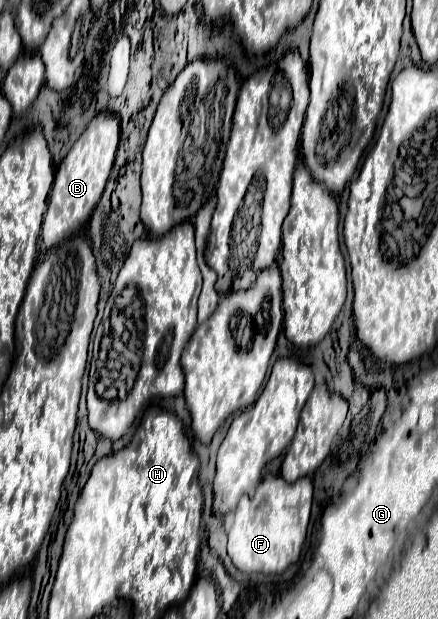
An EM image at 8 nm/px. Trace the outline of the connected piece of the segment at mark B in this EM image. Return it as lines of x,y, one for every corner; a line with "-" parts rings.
99,113
83,131
83,135
75,141
67,157
61,161
55,173
53,189
49,193
49,207
41,226
41,253
46,254
57,247
61,241
65,241
69,235
75,235
87,223
89,215
93,213
93,207
99,203
103,189
107,185
115,161
117,143
119,143
119,119
107,113

